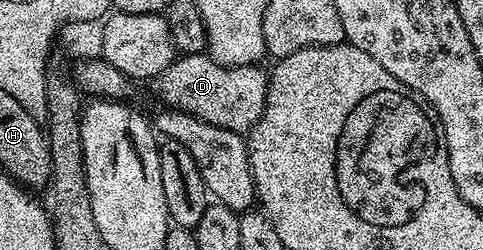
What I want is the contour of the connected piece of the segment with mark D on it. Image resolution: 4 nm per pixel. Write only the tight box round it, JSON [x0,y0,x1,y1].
[155,53,269,135]

